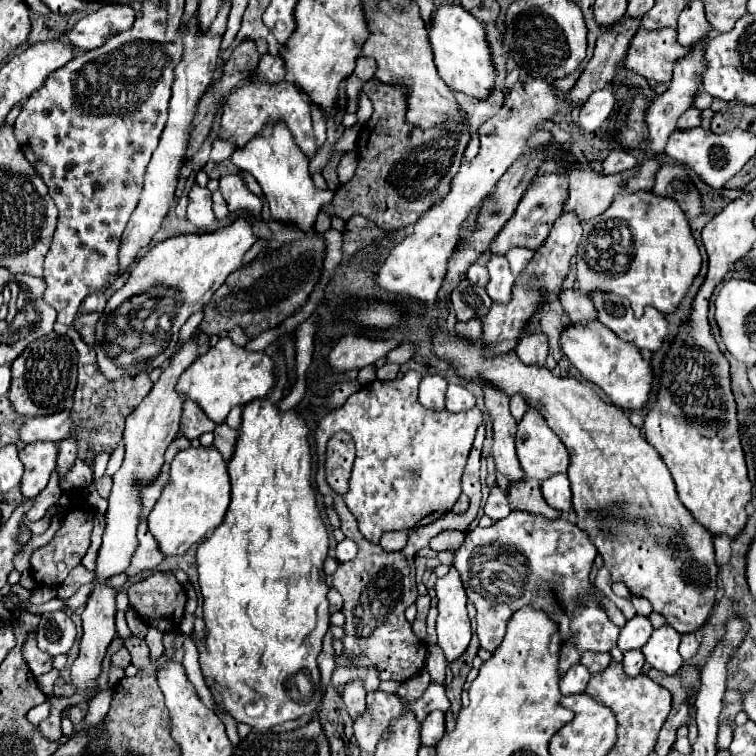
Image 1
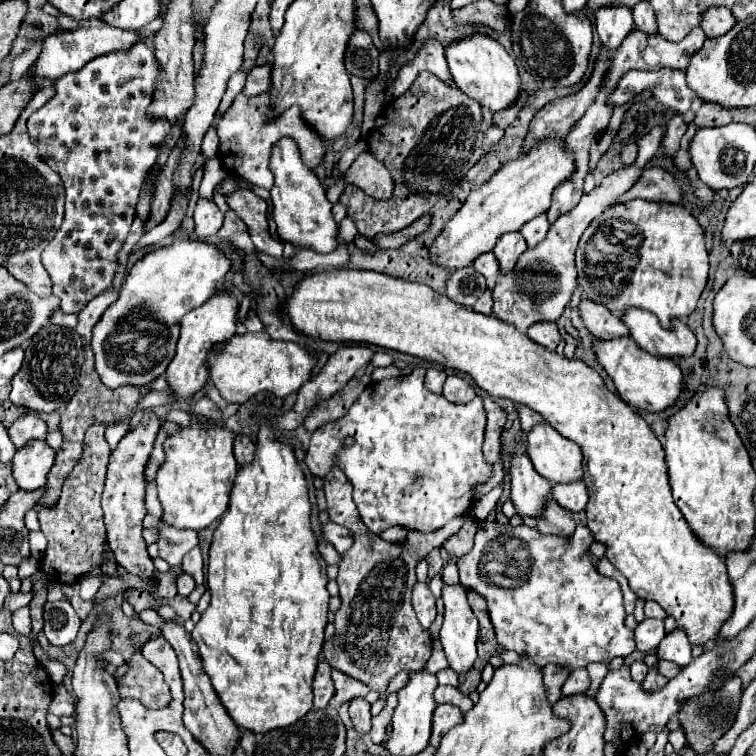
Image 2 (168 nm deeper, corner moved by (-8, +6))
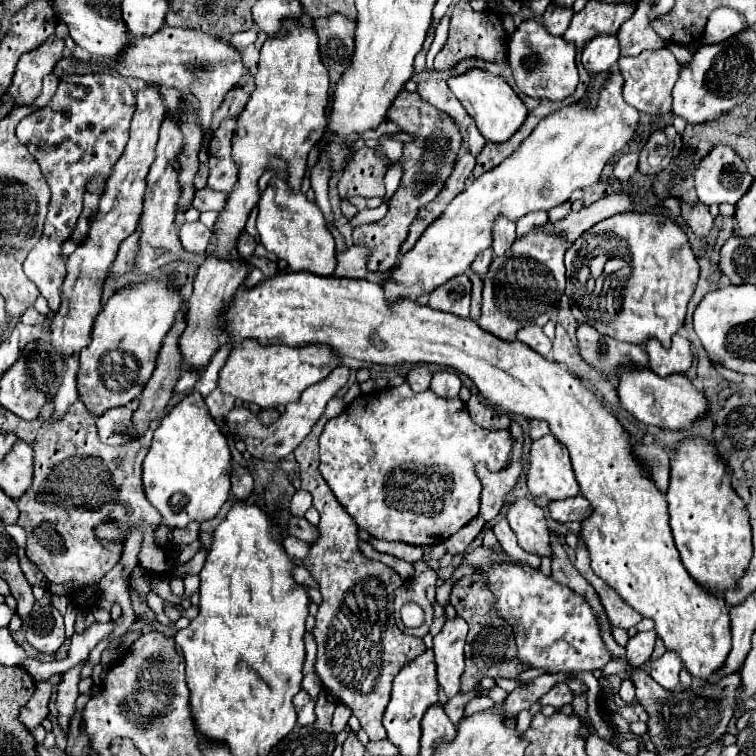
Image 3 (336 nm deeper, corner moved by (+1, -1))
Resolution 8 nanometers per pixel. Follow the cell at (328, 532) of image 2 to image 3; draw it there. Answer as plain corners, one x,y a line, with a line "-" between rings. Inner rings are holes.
292,517
288,533
294,535
294,537
298,537
298,539
302,539
302,541
306,541
306,543
310,543
310,545
318,539
318,527
310,525
304,517
300,517
300,519

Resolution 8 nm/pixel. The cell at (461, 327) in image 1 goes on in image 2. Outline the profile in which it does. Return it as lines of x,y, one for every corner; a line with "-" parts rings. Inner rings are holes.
487,288
487,290
481,294
481,298
477,300
477,304
473,306
473,310
489,316
489,314
491,314
491,304
493,304
493,300
491,300
491,290

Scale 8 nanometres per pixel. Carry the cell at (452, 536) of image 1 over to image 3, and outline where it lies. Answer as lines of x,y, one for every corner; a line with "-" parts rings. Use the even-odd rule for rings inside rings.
472,519
466,527
462,527
460,531
456,531
454,535
450,535
450,539
446,539
444,541
444,547
446,547
446,551
450,553
450,555
462,555
466,549
468,549
468,545
474,541
474,537
482,531
482,527
484,527
484,521
482,519

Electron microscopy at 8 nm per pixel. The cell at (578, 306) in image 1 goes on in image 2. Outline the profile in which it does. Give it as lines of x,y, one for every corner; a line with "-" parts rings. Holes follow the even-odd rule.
583,300
579,306
579,312
581,312
583,324
597,340
613,340
619,336
629,336
623,320
617,318
615,314
611,314
601,304
595,304
591,300

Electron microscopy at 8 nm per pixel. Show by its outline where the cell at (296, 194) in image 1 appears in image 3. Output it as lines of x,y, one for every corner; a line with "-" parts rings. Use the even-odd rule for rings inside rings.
272,177
270,183
268,183
268,189
262,193
260,201
258,201
258,207
260,207
260,213
258,213
258,221
256,221
256,227
258,227
258,233
260,233
260,241
262,245
266,247
266,251
274,253
278,259
284,259
288,263
288,267
292,271
310,271
310,273
316,273
316,275
332,275
334,273
334,267
336,267
336,249
334,249
334,239
330,235
330,231
326,229
326,221
324,221
324,215
322,211
318,209
318,205
314,201
308,201
308,197
302,193
302,191
292,191
290,185
282,179
282,177

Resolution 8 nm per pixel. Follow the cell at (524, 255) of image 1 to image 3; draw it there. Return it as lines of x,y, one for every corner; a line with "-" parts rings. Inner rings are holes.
536,211
536,213
530,213
530,215
524,215
522,219
518,219
518,223
516,223
516,227
518,227
518,237
522,237
522,235
526,235
526,233
530,233
530,231
536,231
538,227
542,227
542,225
546,225
548,223
548,215
546,215
546,211

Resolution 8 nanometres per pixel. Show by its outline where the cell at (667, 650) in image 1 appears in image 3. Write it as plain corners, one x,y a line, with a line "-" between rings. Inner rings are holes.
666,651
662,657
652,661
652,679
656,683
660,683
662,687
674,689
680,681
678,681
678,673
682,669
682,659
674,653
674,651

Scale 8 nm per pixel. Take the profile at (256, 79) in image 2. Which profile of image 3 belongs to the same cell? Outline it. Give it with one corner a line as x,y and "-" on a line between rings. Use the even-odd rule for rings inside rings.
234,87
232,91
228,91
222,107
218,109
218,115
214,115
214,127
212,129
216,129
222,119
232,117
232,115
240,115
240,111
244,111
248,99
250,99
250,93
246,93
242,87

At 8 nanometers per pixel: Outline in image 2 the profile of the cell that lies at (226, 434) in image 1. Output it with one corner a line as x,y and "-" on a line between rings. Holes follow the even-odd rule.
237,436
235,438
235,458
237,458
237,464
243,466
243,464
253,462
253,454
255,454
255,444
247,436

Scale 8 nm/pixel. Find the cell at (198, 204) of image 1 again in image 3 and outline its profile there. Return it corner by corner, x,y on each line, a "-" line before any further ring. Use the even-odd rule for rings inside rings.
194,221
194,223
184,223
180,227
180,243
186,251
192,253
204,253
208,247
208,241
212,237
212,229
208,229
202,221

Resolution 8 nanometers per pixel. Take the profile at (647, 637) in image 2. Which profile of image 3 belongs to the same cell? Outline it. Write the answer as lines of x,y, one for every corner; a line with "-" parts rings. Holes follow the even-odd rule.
646,631
646,633
636,633
634,637
630,637
628,645
626,645
626,659
632,667
640,667
642,663
646,663
654,651
654,641
656,641
656,633
654,631

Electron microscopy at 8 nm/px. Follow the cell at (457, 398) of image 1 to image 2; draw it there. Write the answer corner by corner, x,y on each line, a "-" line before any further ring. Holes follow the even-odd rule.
451,374
451,376
447,376
447,380
445,380
443,396
445,396
449,402
465,404
465,402
471,402
471,400
475,398
475,390
473,390
473,386
471,386
467,380
463,380
463,378
457,376
457,374

